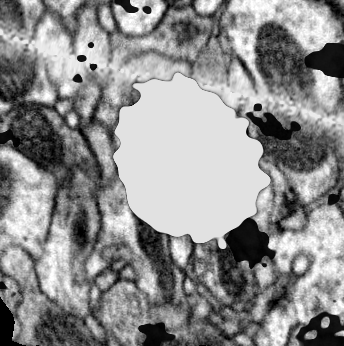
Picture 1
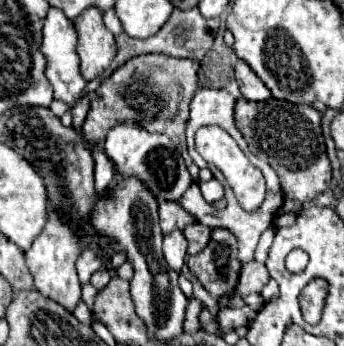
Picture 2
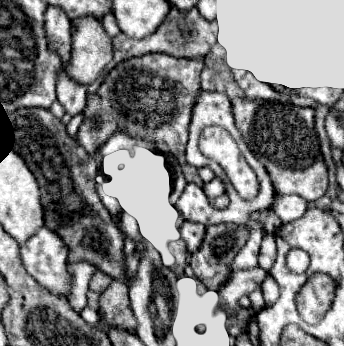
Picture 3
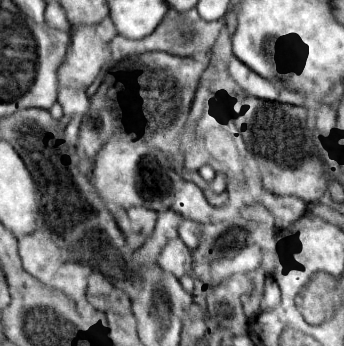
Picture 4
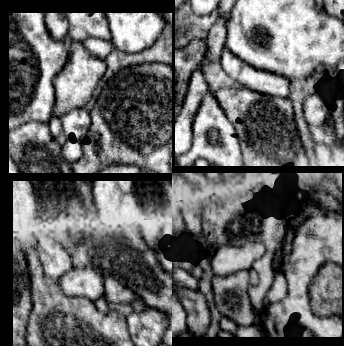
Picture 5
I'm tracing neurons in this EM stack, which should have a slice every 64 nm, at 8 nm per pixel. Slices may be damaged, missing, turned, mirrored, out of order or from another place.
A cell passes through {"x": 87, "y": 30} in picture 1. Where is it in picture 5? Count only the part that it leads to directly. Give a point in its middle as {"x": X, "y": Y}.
{"x": 75, "y": 85}

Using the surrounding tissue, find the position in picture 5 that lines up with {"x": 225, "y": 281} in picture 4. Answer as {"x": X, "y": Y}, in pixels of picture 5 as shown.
{"x": 232, "y": 271}

